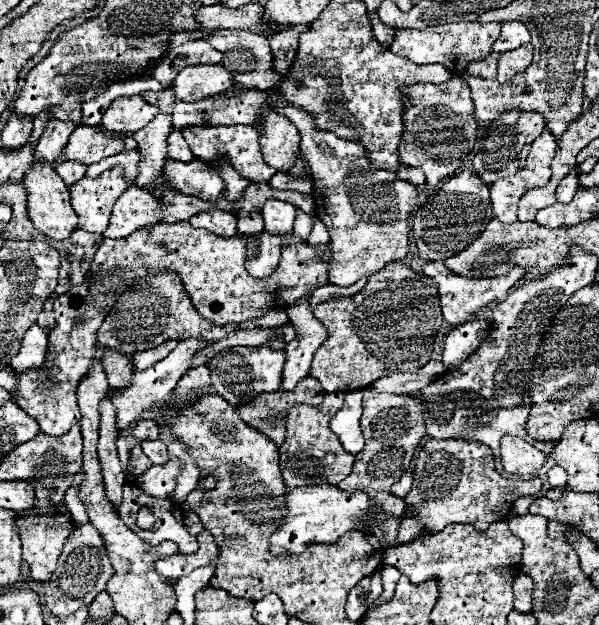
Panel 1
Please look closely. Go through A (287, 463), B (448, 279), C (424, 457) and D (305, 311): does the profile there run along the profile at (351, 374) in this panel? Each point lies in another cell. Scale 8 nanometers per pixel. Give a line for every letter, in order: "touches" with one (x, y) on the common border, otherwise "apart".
A: touches (336, 391)
B: touches (437, 292)
C: apart
D: touches (321, 343)

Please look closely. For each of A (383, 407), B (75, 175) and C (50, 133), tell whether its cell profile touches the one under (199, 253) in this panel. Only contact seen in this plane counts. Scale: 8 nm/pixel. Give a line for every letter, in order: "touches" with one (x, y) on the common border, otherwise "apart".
A: apart
B: apart
C: apart

